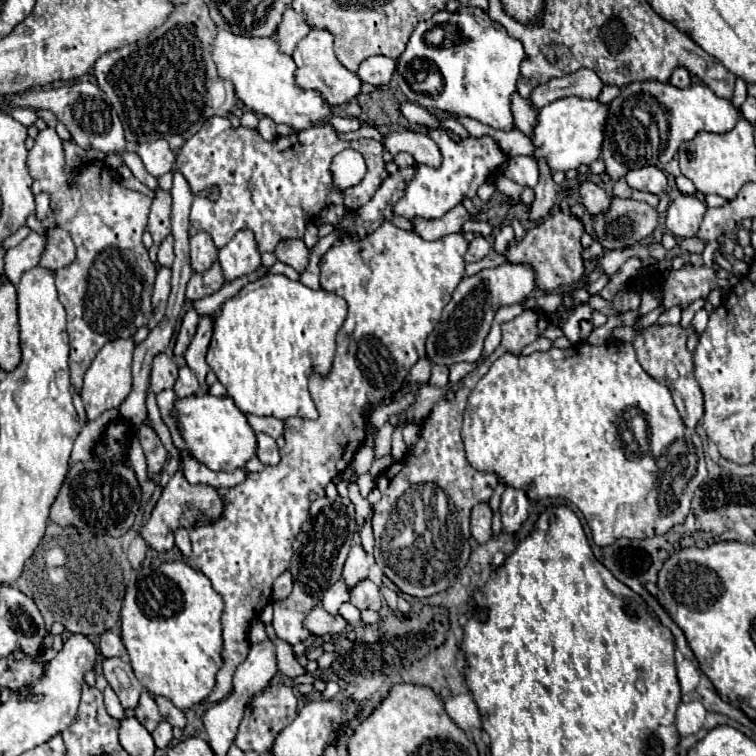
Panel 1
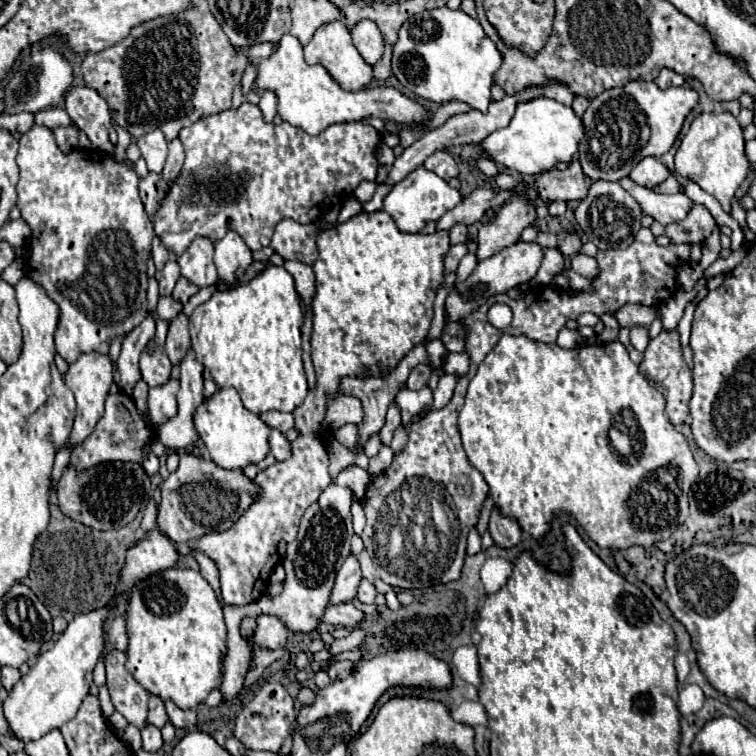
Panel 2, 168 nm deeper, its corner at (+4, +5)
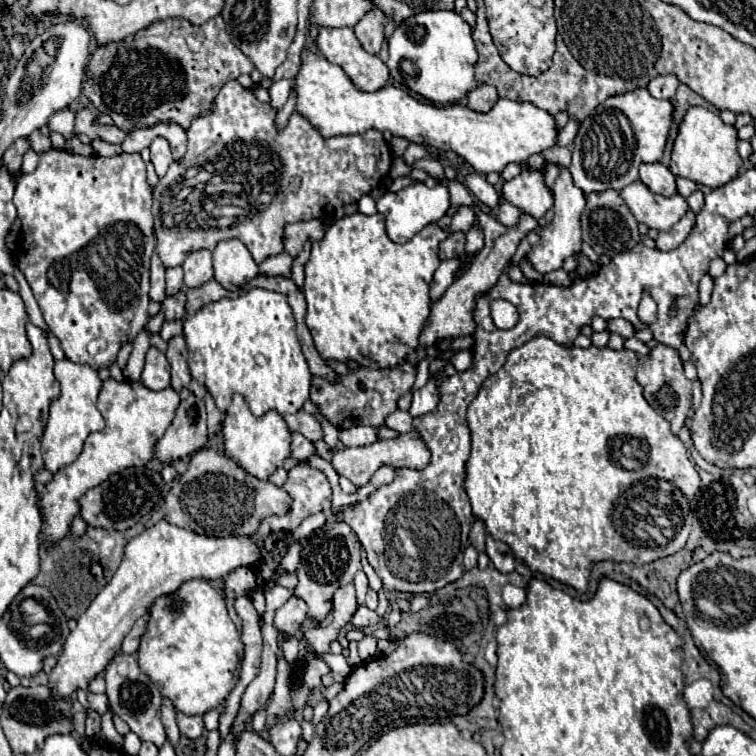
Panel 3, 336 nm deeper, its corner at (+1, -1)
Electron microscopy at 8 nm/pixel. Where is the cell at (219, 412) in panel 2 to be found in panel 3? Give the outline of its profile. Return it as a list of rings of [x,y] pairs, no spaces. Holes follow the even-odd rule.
[[[233,395],[233,403],[229,405],[225,419],[221,423],[223,453],[229,459],[233,459],[241,469],[245,469],[249,475],[253,475],[257,479],[267,479],[289,457],[289,451],[287,451],[289,435],[291,435],[291,431],[287,431],[287,425],[279,413],[269,411],[263,417],[255,417],[249,411],[249,407],[241,395]]]

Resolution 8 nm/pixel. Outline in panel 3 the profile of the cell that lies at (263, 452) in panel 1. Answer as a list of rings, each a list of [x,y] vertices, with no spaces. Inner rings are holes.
[[[293,433],[293,435],[289,437],[289,457],[299,459],[299,461],[305,461],[305,459],[309,459],[313,453],[315,453],[315,447],[313,447],[313,443],[311,443],[309,439],[305,439],[305,437],[299,435],[299,433]]]

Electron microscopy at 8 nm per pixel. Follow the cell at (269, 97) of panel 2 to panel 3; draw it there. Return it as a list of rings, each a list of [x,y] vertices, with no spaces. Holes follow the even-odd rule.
[[[287,79],[273,81],[273,85],[269,87],[269,97],[271,97],[269,105],[271,105],[275,111],[279,111],[279,109],[285,105],[285,101],[289,99],[289,91],[291,91],[291,81],[287,81]]]

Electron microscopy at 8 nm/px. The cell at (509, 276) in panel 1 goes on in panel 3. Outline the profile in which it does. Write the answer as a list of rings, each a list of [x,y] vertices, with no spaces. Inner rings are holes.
[[[561,167],[561,175],[559,175],[559,179],[553,185],[553,195],[555,195],[555,207],[553,207],[555,217],[553,217],[553,221],[547,227],[541,229],[539,243],[535,247],[531,247],[531,251],[525,255],[527,263],[535,271],[539,271],[541,275],[551,273],[555,269],[561,269],[561,265],[563,265],[563,261],[567,257],[571,257],[573,253],[581,251],[581,225],[579,225],[579,215],[581,215],[581,211],[585,207],[585,195],[583,195],[583,191],[579,191],[571,183],[571,175],[569,175],[569,171],[565,167]]]

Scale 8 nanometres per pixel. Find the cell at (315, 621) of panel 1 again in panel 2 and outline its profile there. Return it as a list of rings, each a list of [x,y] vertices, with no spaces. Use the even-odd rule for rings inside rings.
[[[340,603],[340,605],[328,605],[322,621],[330,625],[342,625],[342,627],[356,627],[364,619],[364,613],[354,607],[352,603]]]

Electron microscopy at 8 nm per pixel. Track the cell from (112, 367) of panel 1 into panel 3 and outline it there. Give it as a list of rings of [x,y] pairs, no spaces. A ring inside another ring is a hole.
[[[63,359],[63,361],[55,363],[55,377],[61,385],[61,397],[57,401],[53,401],[49,407],[49,421],[47,421],[47,429],[43,433],[43,441],[41,441],[45,469],[49,469],[51,473],[57,473],[65,465],[73,463],[79,457],[79,453],[83,451],[85,439],[91,433],[97,433],[105,427],[105,419],[95,405],[97,397],[101,393],[101,387],[103,387],[103,381],[99,377],[97,369]]]

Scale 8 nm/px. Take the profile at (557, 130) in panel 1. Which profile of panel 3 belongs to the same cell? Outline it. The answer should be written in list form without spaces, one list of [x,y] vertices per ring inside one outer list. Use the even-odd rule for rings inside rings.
[[[313,47],[301,51],[299,73],[293,79],[297,95],[295,111],[303,115],[321,137],[353,135],[367,129],[391,131],[413,143],[423,143],[435,149],[449,149],[463,157],[477,173],[487,175],[491,171],[501,173],[509,163],[525,165],[531,155],[539,155],[557,143],[555,117],[549,111],[539,109],[533,103],[521,103],[511,99],[499,99],[489,113],[469,111],[465,105],[435,107],[431,103],[419,103],[407,91],[393,85],[385,85],[375,93],[359,91],[339,65],[329,63]]]

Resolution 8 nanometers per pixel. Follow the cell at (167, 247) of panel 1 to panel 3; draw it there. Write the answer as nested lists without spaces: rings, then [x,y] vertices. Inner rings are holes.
[[[153,253],[151,257],[151,291],[149,291],[149,297],[153,301],[163,301],[167,295],[165,295],[165,267],[159,259],[157,253]]]

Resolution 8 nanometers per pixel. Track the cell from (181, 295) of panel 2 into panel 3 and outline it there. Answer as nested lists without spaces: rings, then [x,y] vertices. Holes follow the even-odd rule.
[[[181,289],[179,293],[175,293],[175,295],[167,297],[167,299],[163,301],[163,307],[165,307],[165,317],[167,317],[167,321],[185,317],[185,315],[187,315],[187,311],[185,311],[185,305],[187,305],[187,295],[185,295],[185,291],[183,291],[183,289]]]

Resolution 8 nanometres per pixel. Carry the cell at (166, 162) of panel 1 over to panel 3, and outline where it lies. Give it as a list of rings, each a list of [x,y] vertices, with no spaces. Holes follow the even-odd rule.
[[[155,137],[153,143],[151,143],[151,163],[155,167],[155,173],[159,177],[163,177],[169,169],[169,165],[173,163],[173,157],[171,157],[171,149],[169,149],[169,143],[167,139],[163,137]]]

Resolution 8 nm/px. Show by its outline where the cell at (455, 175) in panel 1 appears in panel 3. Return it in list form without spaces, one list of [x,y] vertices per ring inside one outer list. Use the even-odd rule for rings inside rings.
[[[415,181],[397,193],[385,193],[381,199],[377,199],[377,211],[385,215],[387,235],[395,243],[407,243],[421,229],[425,229],[431,223],[437,223],[449,211],[449,207],[451,207],[451,201],[449,201],[447,187],[445,185],[427,187],[423,181]]]

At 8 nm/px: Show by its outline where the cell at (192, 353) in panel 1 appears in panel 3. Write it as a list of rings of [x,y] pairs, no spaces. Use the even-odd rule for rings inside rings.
[[[191,395],[181,401],[171,427],[155,445],[155,459],[171,463],[175,459],[193,455],[207,445],[207,415],[203,399]]]

